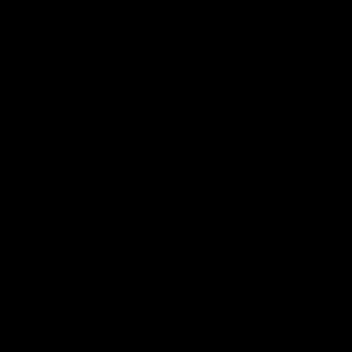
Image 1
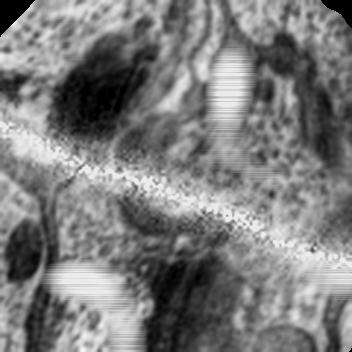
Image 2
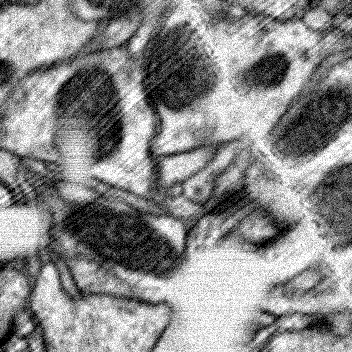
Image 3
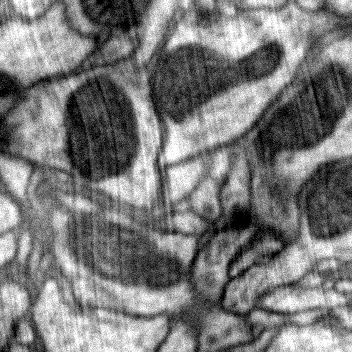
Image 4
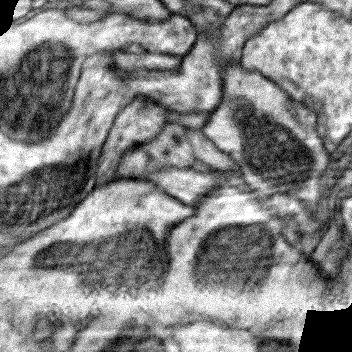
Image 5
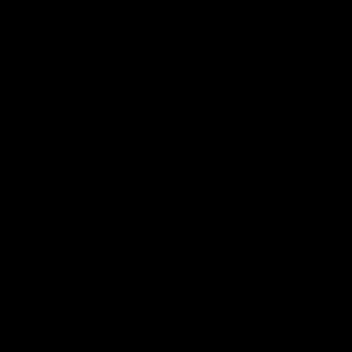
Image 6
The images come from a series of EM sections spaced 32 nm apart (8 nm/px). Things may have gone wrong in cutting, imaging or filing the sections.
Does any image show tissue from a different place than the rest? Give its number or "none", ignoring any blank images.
2

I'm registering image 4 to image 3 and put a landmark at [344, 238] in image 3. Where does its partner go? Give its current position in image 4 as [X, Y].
[331, 229]

